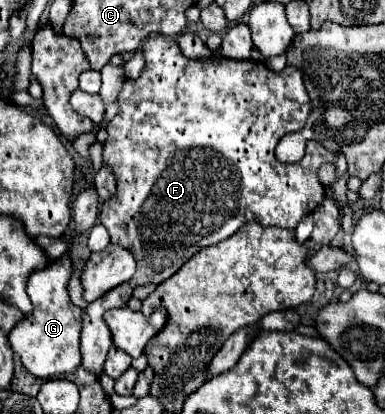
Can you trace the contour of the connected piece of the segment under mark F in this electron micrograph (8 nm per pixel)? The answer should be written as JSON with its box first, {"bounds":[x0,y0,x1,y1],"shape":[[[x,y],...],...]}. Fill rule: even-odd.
{"bounds":[81,35,335,375],"shape":[[[151,35],[143,47],[141,47],[141,53],[145,57],[145,67],[139,75],[139,79],[131,81],[127,79],[123,83],[123,91],[117,99],[119,103],[119,113],[109,121],[107,125],[107,143],[103,145],[103,161],[107,165],[111,165],[115,177],[117,177],[117,195],[115,199],[109,199],[107,203],[101,205],[101,223],[107,227],[109,235],[111,235],[111,241],[125,247],[125,249],[131,249],[133,251],[133,257],[137,259],[137,273],[133,275],[131,281],[115,287],[113,291],[107,291],[103,297],[99,297],[97,301],[93,301],[85,311],[83,311],[83,331],[81,331],[81,355],[83,355],[83,369],[99,375],[103,371],[103,363],[105,363],[105,355],[109,351],[109,347],[113,345],[111,341],[111,331],[103,319],[103,313],[109,311],[109,309],[115,309],[115,307],[127,307],[127,301],[131,299],[131,293],[135,287],[139,285],[145,285],[145,283],[163,283],[165,279],[169,279],[171,275],[175,275],[179,271],[179,267],[191,259],[199,249],[203,247],[209,247],[209,245],[215,245],[227,237],[231,237],[245,221],[257,221],[261,225],[277,225],[277,227],[287,227],[287,229],[295,229],[297,223],[313,213],[319,203],[325,199],[325,187],[321,185],[319,177],[317,177],[317,169],[319,165],[323,165],[325,161],[333,161],[335,155],[325,149],[321,143],[317,141],[307,141],[307,151],[305,151],[305,157],[297,163],[281,163],[275,159],[275,145],[277,141],[287,135],[287,133],[297,133],[305,127],[305,121],[307,121],[307,115],[311,113],[311,101],[309,101],[309,95],[305,91],[305,83],[303,83],[303,75],[297,67],[285,67],[281,73],[275,73],[271,71],[267,65],[259,63],[259,61],[233,61],[233,59],[225,59],[225,57],[211,57],[211,59],[187,59],[181,51],[179,51],[179,45],[173,37],[163,37],[163,35]]]}

